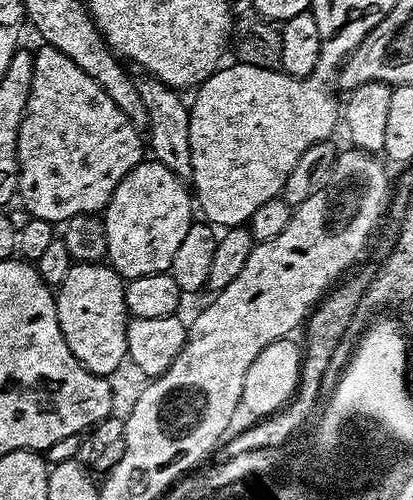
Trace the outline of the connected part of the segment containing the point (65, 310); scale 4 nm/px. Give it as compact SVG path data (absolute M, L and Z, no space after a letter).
M107 262L72 263L65 282L58 285L55 309L61 334L77 362L93 374L110 377L128 359L126 328L129 321L123 289L125 281Z

